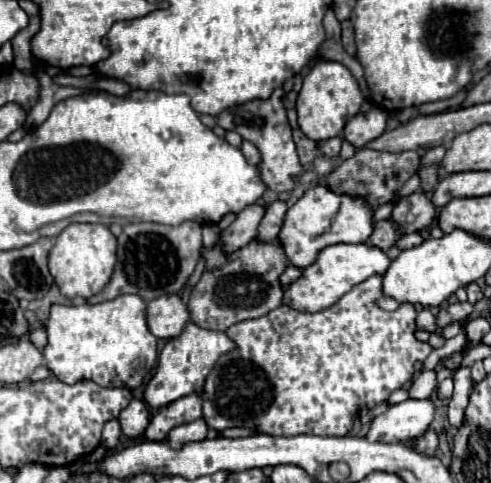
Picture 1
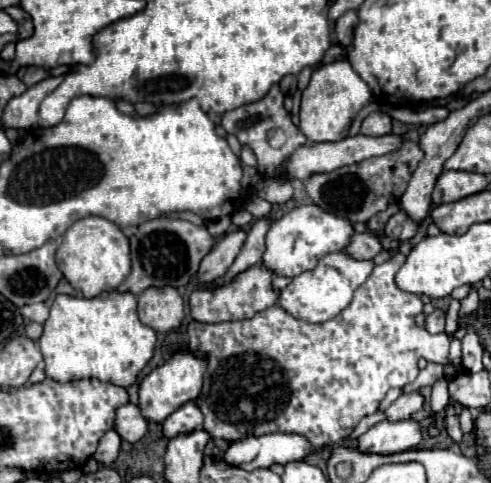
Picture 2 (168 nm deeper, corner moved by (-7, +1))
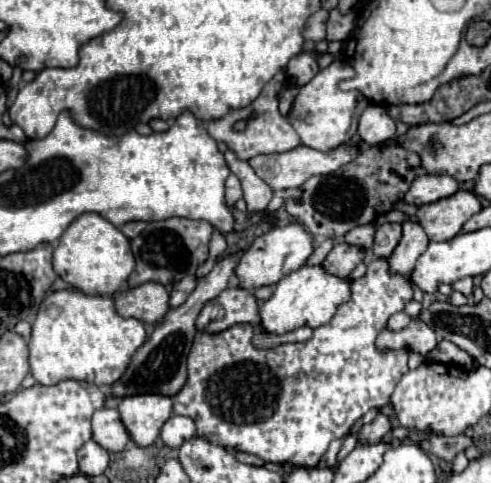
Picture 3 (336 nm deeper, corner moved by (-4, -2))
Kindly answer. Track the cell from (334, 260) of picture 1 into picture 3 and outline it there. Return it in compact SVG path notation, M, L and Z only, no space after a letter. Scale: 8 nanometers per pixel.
M303 266L275 284L273 296L261 304L261 326L269 334L285 334L301 326L319 328L331 320L337 306L349 298L349 280L325 274L321 266Z

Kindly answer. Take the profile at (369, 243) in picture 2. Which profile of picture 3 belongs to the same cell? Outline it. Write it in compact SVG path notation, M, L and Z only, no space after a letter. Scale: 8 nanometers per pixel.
M337 242L323 260L321 268L325 268L325 272L333 272L333 276L347 276L361 260L363 260L361 248L351 246L347 242Z

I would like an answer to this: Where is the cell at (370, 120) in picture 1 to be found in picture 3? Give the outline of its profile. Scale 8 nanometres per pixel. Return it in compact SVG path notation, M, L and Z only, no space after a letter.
M367 106L359 118L359 136L369 146L383 144L395 136L395 122L383 106Z

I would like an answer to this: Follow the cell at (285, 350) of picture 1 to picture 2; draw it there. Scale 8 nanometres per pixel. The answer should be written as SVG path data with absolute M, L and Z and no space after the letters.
M396 253L390 261L382 263L382 265L376 265L372 275L356 289L354 293L354 299L352 303L340 313L336 315L334 319L328 319L324 323L310 323L310 321L304 321L304 319L298 319L298 317L292 317L290 313L286 313L280 305L274 305L266 311L260 311L256 313L252 319L244 319L244 321L228 321L228 323L212 323L212 325L206 325L206 323L198 323L198 321L192 321L188 325L188 337L190 337L190 349L200 353L200 355L206 355L208 357L208 369L204 373L204 387L202 387L202 393L200 397L196 399L196 405L200 407L200 411L204 413L204 429L210 433L212 439L224 439L224 441L236 441L236 439L242 439L246 435L266 435L266 433L298 433L298 435L304 435L310 439L310 443L314 447L326 447L326 445L336 445L340 441L344 441L352 431L354 427L358 425L358 421L366 415L372 415L380 401L386 397L388 389L392 387L404 387L408 383L412 383L416 377L418 377L418 359L424 357L428 359L430 363L440 363L444 367L444 377L448 381L456 379L464 367L462 365L454 365L450 363L448 355L450 355L450 337L446 333L438 333L438 335L432 335L428 333L426 329L418 327L414 317L418 313L422 313L422 299L414 293L406 293L406 291L400 291L394 283L394 275L396 271L402 267L404 263L404 255L402 253Z

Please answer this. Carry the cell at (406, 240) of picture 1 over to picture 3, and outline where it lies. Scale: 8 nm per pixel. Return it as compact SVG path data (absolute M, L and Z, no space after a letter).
M365 224L365 226L357 226L353 230L349 230L343 240L347 244L359 246L359 248L370 249L373 246L373 234L375 234L375 226L373 224Z

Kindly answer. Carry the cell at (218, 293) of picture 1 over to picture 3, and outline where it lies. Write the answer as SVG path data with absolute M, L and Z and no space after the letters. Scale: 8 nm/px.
M231 286L203 306L195 320L195 328L197 332L223 332L243 322L253 326L259 324L259 302L249 290Z

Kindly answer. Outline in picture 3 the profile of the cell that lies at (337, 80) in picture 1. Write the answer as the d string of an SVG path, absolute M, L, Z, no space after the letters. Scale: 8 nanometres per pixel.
M335 60L331 66L321 70L309 84L305 84L299 90L287 118L289 118L291 126L295 128L295 132L299 134L303 146L309 146L319 152L329 152L329 150L349 142L355 136L357 118L367 108L369 100L357 90L343 92L339 88L341 80L349 80L353 76L355 76L355 72L349 64Z

